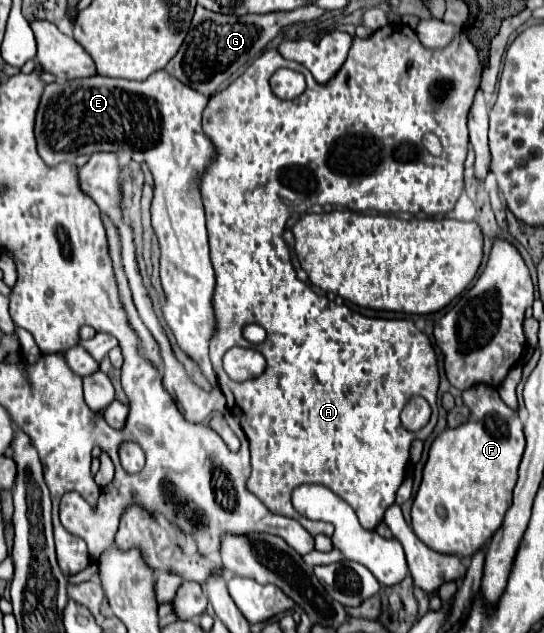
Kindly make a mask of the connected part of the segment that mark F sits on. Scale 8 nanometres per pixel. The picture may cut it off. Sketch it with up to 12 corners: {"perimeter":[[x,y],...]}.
{"perimeter":[[493,386],[433,440],[411,518],[471,558],[503,524],[525,436]]}

